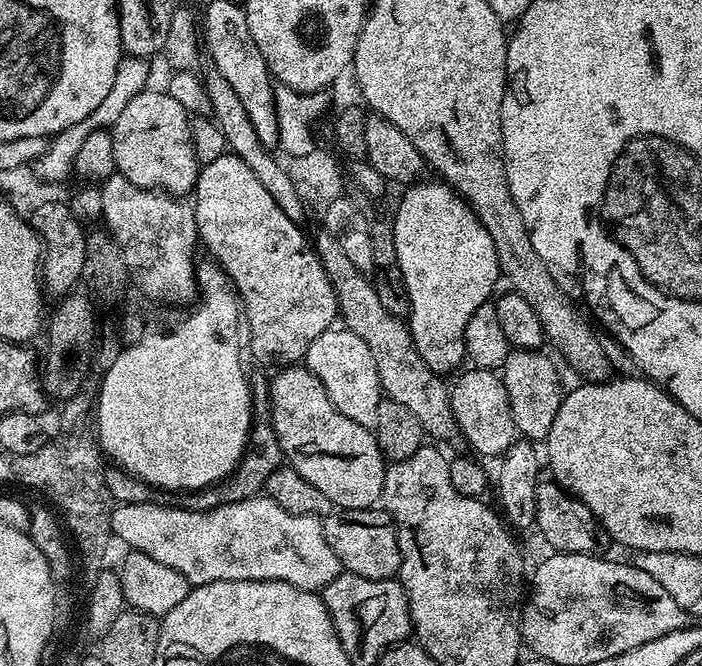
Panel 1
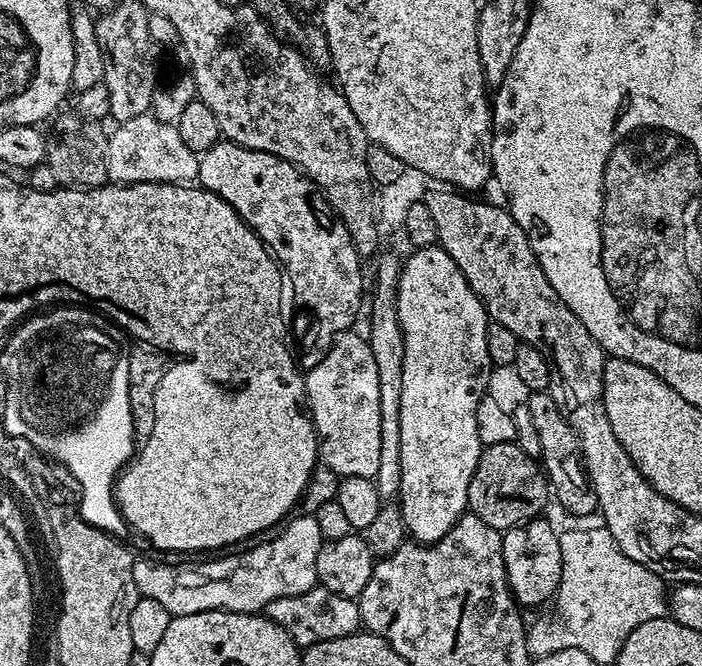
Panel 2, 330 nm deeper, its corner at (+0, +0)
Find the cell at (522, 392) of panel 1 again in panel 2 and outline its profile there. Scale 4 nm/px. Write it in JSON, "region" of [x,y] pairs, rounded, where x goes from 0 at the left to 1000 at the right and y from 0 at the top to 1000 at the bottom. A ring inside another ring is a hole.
{"region":[[[776,586],[756,590],[751,596],[749,605],[755,616],[755,628],[761,632],[761,647],[766,650],[768,689],[772,692],[772,701],[779,713],[789,751],[793,751],[815,775],[838,775],[842,769],[848,770],[850,767],[849,745],[840,737],[838,712],[832,707],[832,685],[826,680],[826,665],[812,640],[812,634],[806,634],[801,616],[795,616],[795,604],[789,604],[786,590]]]}

